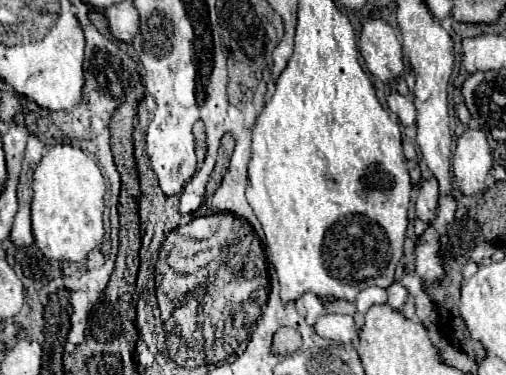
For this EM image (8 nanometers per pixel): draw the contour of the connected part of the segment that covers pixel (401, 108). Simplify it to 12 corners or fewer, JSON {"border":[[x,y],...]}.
{"border":[[392,92],[390,110],[398,114],[404,126],[416,122],[412,98]]}

